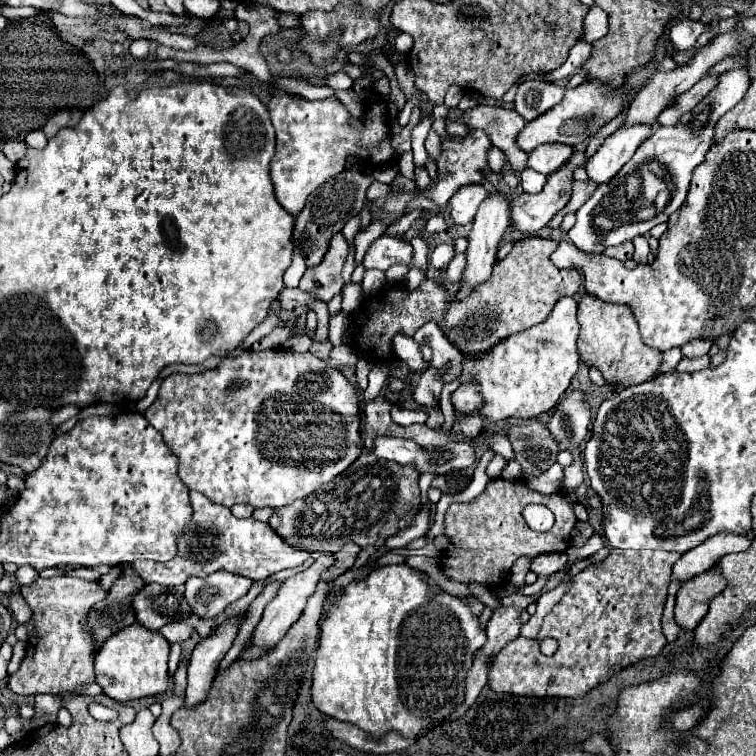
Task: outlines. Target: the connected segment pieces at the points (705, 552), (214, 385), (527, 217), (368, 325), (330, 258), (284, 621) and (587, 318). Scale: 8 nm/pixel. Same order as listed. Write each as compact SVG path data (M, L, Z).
M717 533L697 545L695 549L689 549L673 567L673 577L679 581L687 581L707 569L711 569L723 555L727 553L743 553L747 551L751 541L745 535L735 533Z
M269 349L269 351L245 351L237 359L223 359L215 369L209 369L199 375L183 375L175 373L169 375L159 389L159 397L155 403L145 411L147 421L163 435L167 447L179 457L179 477L189 489L195 489L203 493L207 499L233 507L237 503L249 503L253 509L259 507L285 507L291 505L297 499L303 499L311 495L315 489L321 485L329 483L333 477L343 473L365 449L361 443L361 417L359 417L359 395L355 385L337 369L329 367L325 361L311 353L293 353L293 351L283 351L283 349Z
M575 151L573 157L555 173L547 177L545 187L535 193L521 193L513 195L509 199L511 209L511 229L521 233L535 233L541 227L545 227L559 209L565 207L571 195L571 183L573 183L573 169L587 161L585 153Z
M527 237L521 241L513 243L511 253L501 259L495 269L493 269L493 281L487 281L485 285L481 285L477 291L473 291L467 299L459 301L459 303L451 303L451 299L447 297L447 291L441 289L439 285L435 285L433 279L425 279L421 283L419 289L415 291L407 291L407 287L403 283L387 283L377 295L373 297L365 297L361 307L359 307L359 319L355 321L355 339L353 339L353 347L359 355L367 355L372 361L389 361L393 359L391 355L391 339L397 333L405 333L405 335L413 335L423 323L427 321L435 321L437 325L443 327L445 337L463 353L475 353L475 351L487 351L491 347L495 347L501 339L519 333L523 329L529 329L541 321L545 321L545 317L549 315L553 303L563 297L563 295L575 295L581 287L581 275L575 269L557 269L553 265L551 254L557 249L557 241L551 239L541 239L541 237Z
M337 233L331 239L329 251L327 251L327 255L323 259L323 265L307 269L301 283L299 283L299 289L315 293L325 303L331 301L331 297L335 297L343 287L341 269L343 269L347 251L349 251L349 247L345 243L343 233Z
M325 553L325 555L321 555L309 569L305 569L305 571L301 571L301 573L289 577L287 581L283 581L279 593L267 603L261 621L259 621L257 627L253 629L251 645L277 645L277 643L285 637L287 629L301 617L301 613L303 613L303 609L305 609L307 597L315 593L315 587L317 587L317 583L319 583L321 573L323 573L325 569L329 569L331 565L333 565L333 555L331 555L331 553Z
M585 295L579 301L577 319L581 325L577 339L577 349L581 353L581 359L589 365L597 365L605 377L605 383L623 389L629 385L645 383L659 375L659 361L663 361L661 359L663 353L643 343L637 321L627 305L613 305L599 301L597 297Z

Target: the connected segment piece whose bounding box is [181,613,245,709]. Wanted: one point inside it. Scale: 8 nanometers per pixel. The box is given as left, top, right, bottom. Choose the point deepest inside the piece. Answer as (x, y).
(205, 659)

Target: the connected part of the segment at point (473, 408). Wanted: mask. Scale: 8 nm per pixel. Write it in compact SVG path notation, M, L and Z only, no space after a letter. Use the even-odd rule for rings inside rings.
M475 379L471 383L461 383L459 389L451 393L451 403L461 413L477 413L481 405L479 383Z

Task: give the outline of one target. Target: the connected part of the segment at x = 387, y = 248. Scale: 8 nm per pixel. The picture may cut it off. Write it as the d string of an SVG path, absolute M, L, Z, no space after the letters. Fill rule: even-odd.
M381 235L379 239L375 239L369 247L369 251L365 253L363 265L369 267L377 267L387 271L393 265L413 265L413 247L409 241L403 239L395 239L395 237L385 237Z

